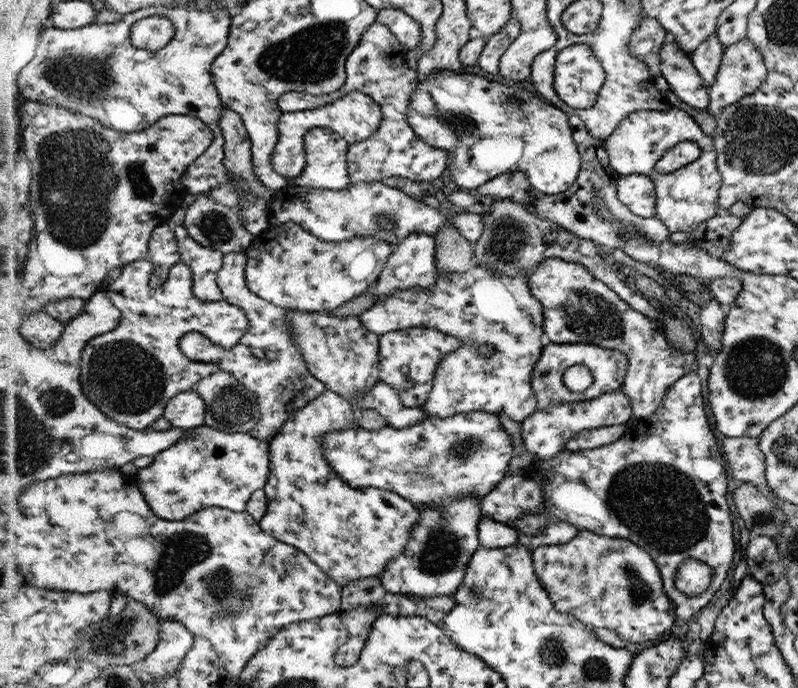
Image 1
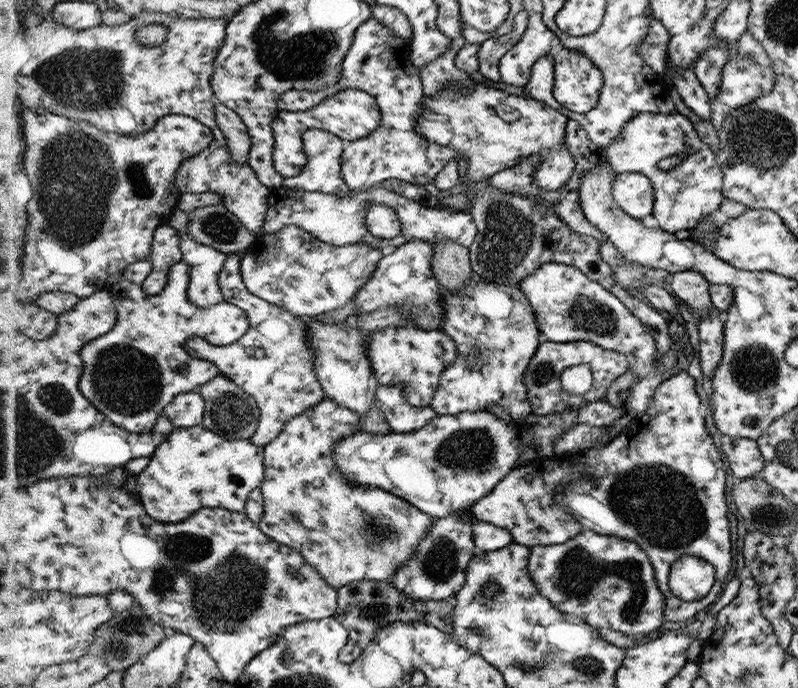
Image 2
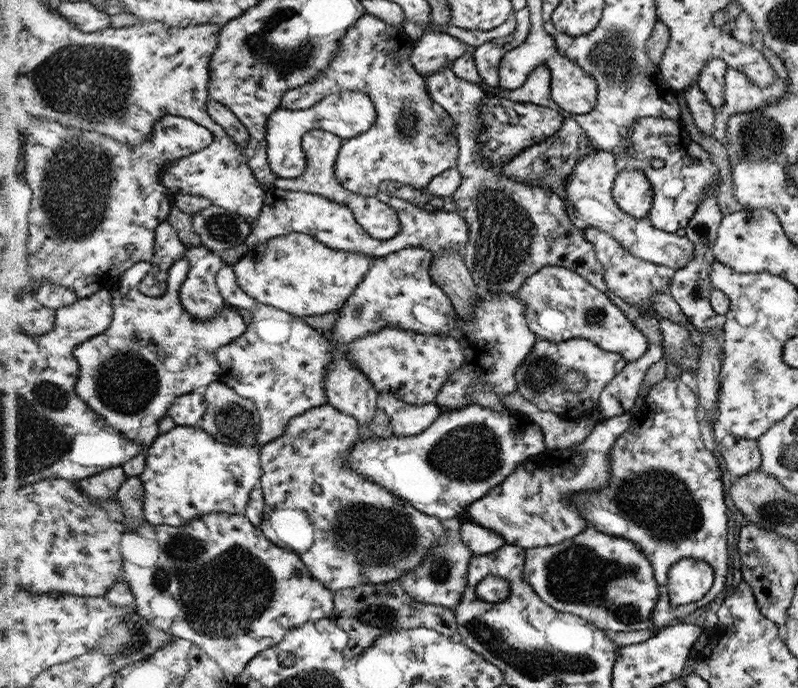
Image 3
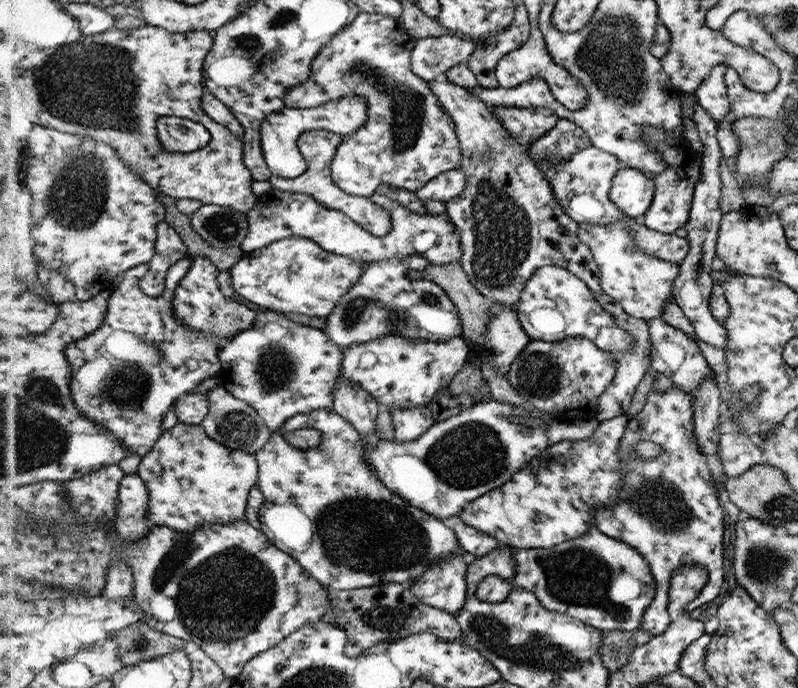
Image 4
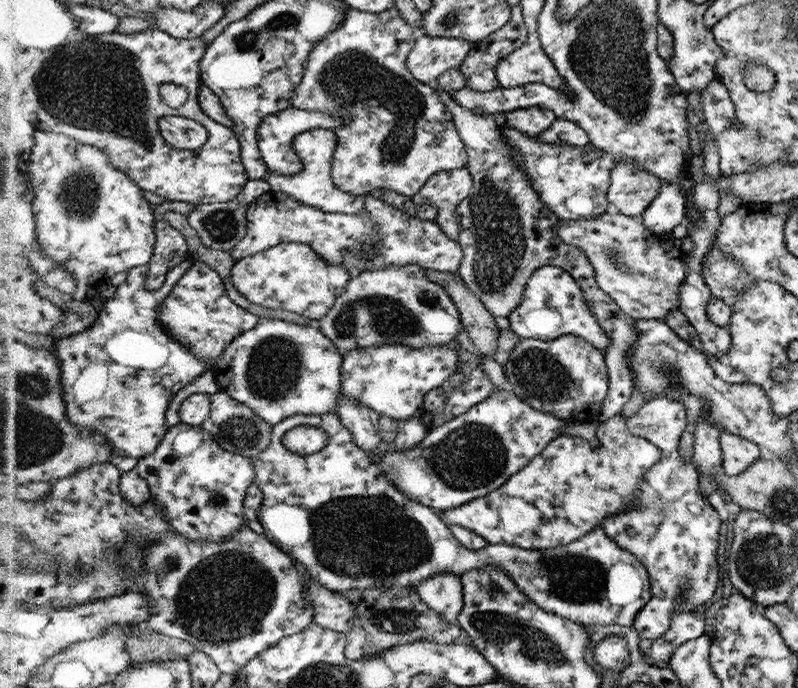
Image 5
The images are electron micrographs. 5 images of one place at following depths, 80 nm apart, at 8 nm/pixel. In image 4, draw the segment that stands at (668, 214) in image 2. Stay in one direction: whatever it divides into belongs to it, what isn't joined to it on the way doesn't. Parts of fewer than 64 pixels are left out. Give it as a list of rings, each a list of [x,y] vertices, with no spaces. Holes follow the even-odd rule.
[[[651,124],[643,128],[643,137],[653,149],[658,149],[663,154],[669,164],[665,172],[652,174],[654,182],[657,182],[657,197],[645,214],[645,224],[650,230],[672,234],[678,228],[682,228],[689,220],[693,192],[695,185],[701,178],[702,151],[692,150],[684,139],[684,135],[671,136],[669,132]]]

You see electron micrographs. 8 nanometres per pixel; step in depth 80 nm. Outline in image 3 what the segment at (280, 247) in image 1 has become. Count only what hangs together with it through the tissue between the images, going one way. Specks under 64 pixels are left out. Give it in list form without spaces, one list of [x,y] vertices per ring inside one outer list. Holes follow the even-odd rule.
[[[293,232],[251,247],[236,265],[242,290],[268,306],[297,317],[339,311],[369,272],[373,256],[353,250],[334,250],[313,235]]]

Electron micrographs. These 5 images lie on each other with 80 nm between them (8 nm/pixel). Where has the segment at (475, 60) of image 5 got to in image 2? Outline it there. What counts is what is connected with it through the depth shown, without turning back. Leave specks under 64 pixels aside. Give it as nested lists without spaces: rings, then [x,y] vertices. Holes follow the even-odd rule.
[[[522,10],[515,16],[514,29],[510,33],[491,37],[480,45],[477,59],[482,76],[489,78],[492,82],[500,80],[500,60],[521,40],[527,24],[529,24],[529,16],[526,11]]]

